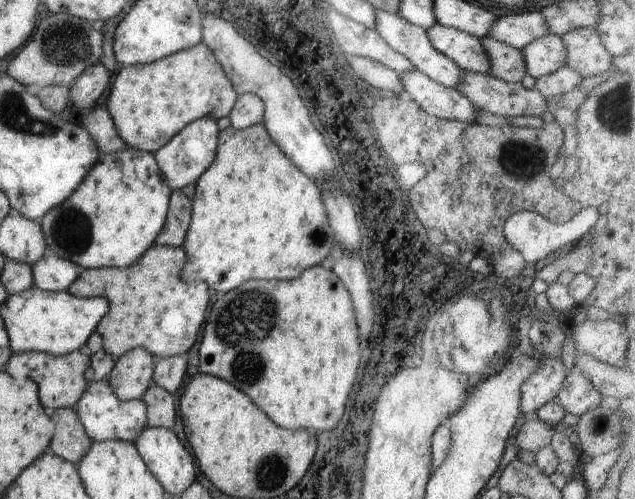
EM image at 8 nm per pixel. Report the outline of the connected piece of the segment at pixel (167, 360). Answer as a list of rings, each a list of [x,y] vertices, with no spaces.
[[[188,353],[158,358],[153,369],[152,382],[164,388],[166,392],[178,394],[182,384],[186,382]]]

